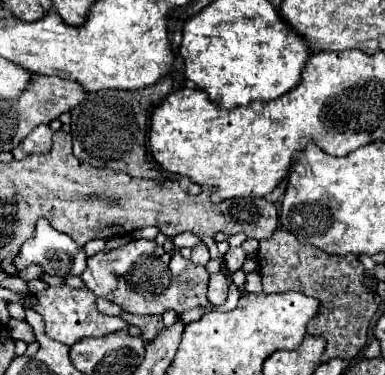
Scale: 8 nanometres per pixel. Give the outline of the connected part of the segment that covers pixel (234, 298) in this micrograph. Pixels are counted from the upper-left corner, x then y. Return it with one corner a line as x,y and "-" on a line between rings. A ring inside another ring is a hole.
229,281
229,292
226,302
222,306
212,306
212,310
220,310
227,312
233,310
238,305
238,300
241,298
238,287
231,281

